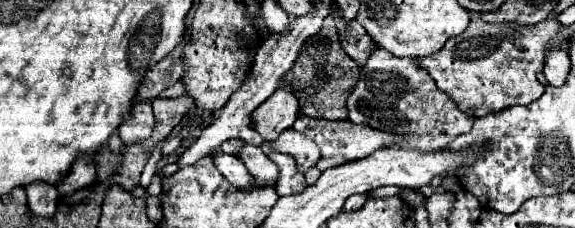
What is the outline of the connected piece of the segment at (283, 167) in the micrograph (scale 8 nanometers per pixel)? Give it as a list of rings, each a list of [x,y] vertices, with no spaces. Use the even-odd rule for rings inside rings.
[[[263,142],[261,148],[267,152],[267,156],[269,156],[269,158],[279,166],[279,170],[281,170],[281,172],[279,172],[279,182],[277,182],[277,186],[275,186],[277,194],[299,194],[301,190],[307,188],[305,176],[299,172],[297,162],[295,162],[289,154],[275,152],[273,146],[271,146],[271,142]]]

